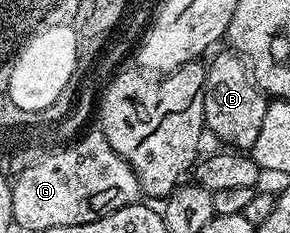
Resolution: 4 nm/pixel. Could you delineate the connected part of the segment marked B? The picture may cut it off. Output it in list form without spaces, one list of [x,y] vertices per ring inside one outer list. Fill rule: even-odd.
[[[235,52],[220,53],[212,62],[207,62],[204,75],[204,124],[209,134],[213,133],[220,141],[225,141],[225,146],[236,151],[251,150],[258,133],[262,128],[262,119],[266,116],[269,98],[263,89],[256,84],[249,66],[243,56]]]

